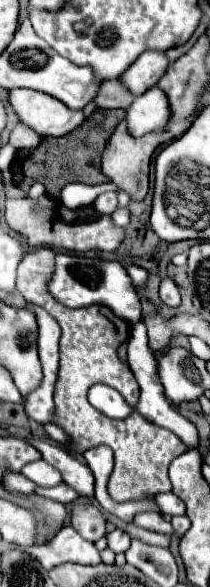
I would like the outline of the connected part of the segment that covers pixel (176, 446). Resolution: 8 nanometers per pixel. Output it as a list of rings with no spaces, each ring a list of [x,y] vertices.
[[[44,247],[28,252],[17,268],[16,290],[26,298],[28,304],[42,306],[48,314],[52,314],[60,328],[60,370],[54,390],[54,424],[60,426],[68,438],[68,448],[72,452],[86,452],[92,446],[106,444],[114,452],[114,470],[108,480],[108,494],[116,502],[132,502],[142,498],[152,498],[158,492],[170,492],[170,480],[168,480],[168,466],[170,462],[186,452],[188,448],[180,442],[176,434],[170,434],[170,430],[162,430],[160,426],[154,426],[146,422],[140,414],[130,414],[124,420],[112,420],[92,408],[88,404],[88,388],[94,384],[106,384],[116,388],[124,400],[134,408],[140,396],[138,382],[130,370],[128,364],[118,362],[116,348],[118,342],[128,340],[128,324],[116,320],[117,317],[105,306],[88,306],[82,310],[70,310],[58,302],[46,292],[46,282],[50,280],[50,274],[54,272],[53,248]]]

